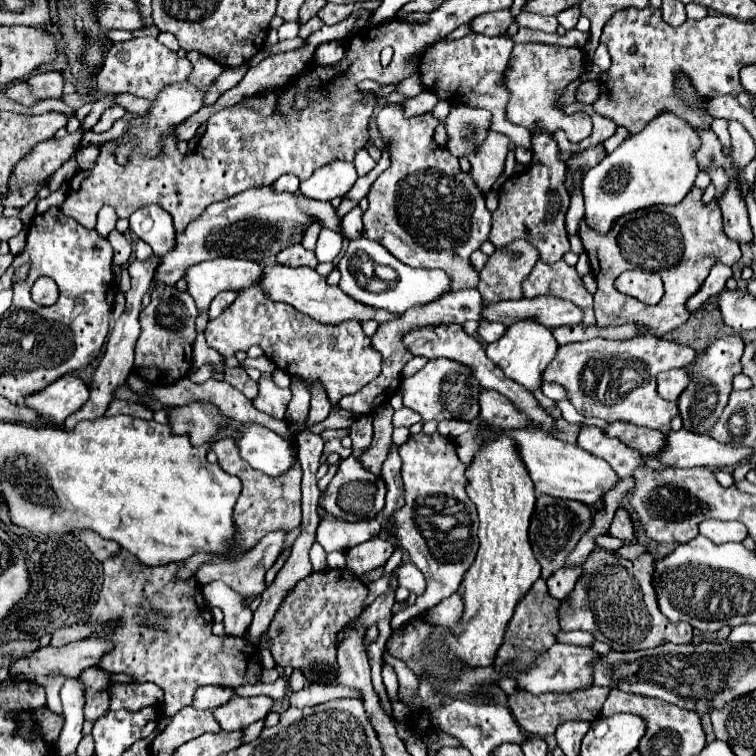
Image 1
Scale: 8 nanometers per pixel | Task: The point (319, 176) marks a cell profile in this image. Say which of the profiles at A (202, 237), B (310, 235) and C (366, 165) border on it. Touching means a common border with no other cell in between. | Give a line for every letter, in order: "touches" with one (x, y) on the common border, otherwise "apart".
A: touches (312, 197)
B: apart
C: touches (355, 169)

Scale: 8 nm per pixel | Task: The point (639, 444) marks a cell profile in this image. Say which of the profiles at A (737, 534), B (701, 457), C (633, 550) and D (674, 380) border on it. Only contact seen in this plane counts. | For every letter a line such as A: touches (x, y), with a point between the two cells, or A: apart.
A: apart
B: touches (660, 447)
C: apart
D: apart

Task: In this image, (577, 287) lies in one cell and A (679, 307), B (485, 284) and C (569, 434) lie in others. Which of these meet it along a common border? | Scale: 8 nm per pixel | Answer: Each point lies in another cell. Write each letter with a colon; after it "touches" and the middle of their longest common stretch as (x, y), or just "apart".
A: touches (593, 310)
B: touches (526, 277)
C: apart

